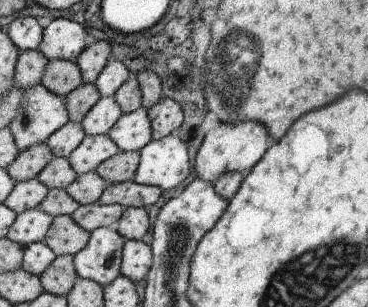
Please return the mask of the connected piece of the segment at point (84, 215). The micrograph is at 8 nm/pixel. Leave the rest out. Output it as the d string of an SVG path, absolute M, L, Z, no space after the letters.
M117 204L100 205L79 205L69 216L84 231L90 233L96 228L109 228L115 230L116 221L123 213L123 207Z

